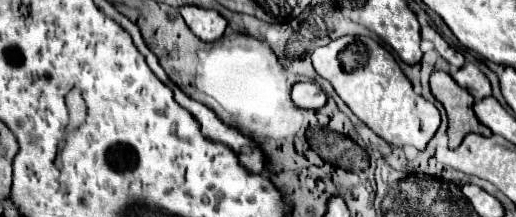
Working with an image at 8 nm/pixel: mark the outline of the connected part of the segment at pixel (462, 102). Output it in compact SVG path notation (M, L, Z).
M434 71L430 77L430 87L432 95L444 105L448 113L450 149L456 149L468 133L492 135L492 131L482 125L472 111L474 97L470 97L470 93L466 93L466 89L462 89L448 73Z

